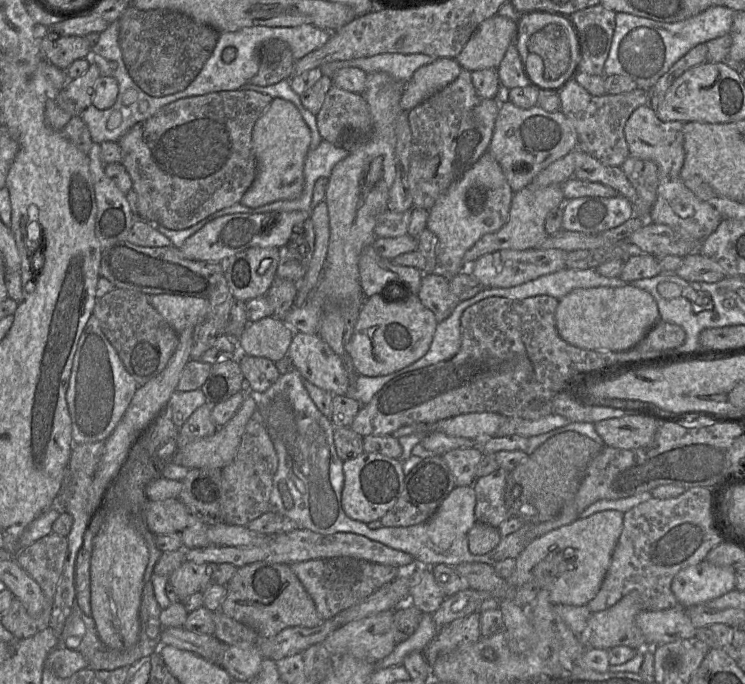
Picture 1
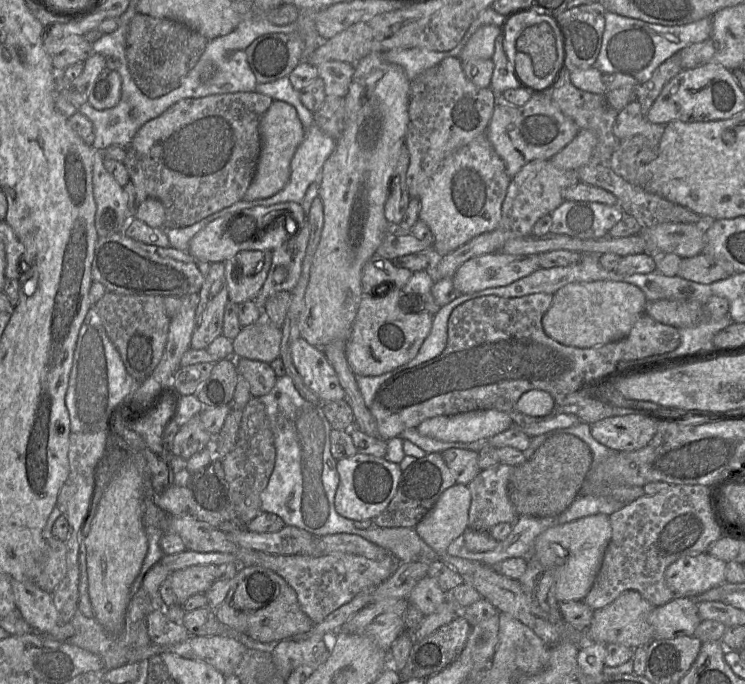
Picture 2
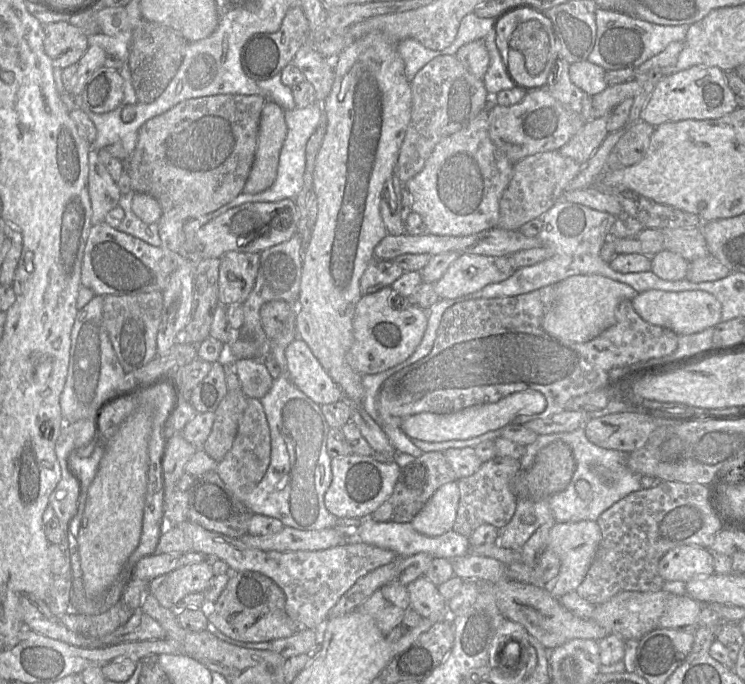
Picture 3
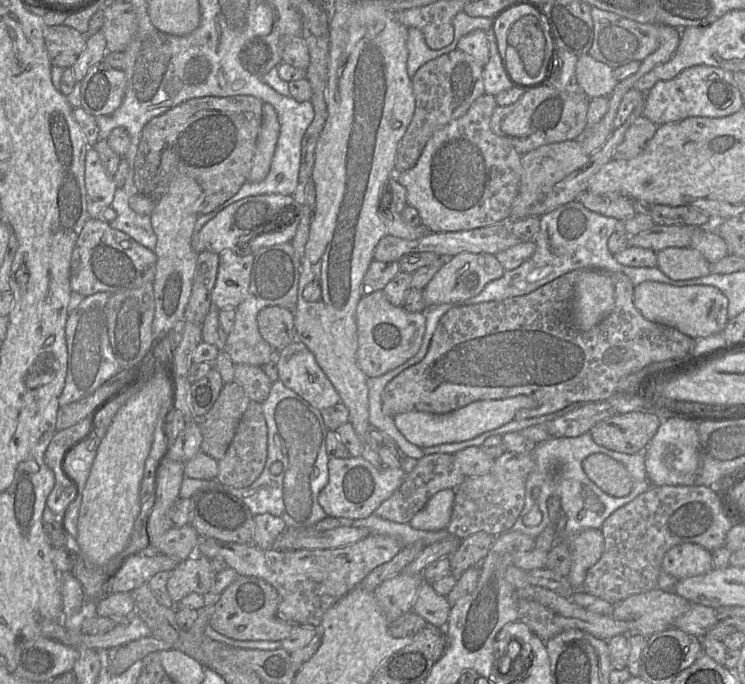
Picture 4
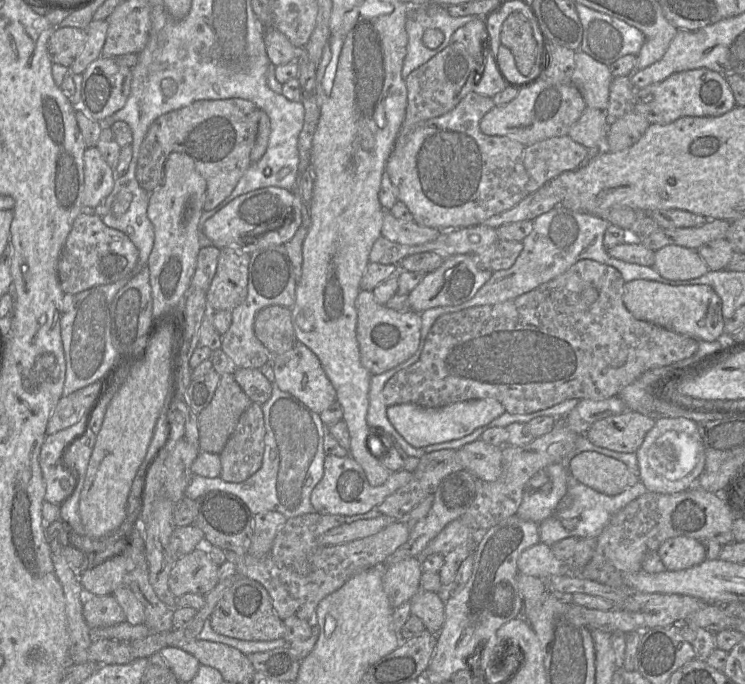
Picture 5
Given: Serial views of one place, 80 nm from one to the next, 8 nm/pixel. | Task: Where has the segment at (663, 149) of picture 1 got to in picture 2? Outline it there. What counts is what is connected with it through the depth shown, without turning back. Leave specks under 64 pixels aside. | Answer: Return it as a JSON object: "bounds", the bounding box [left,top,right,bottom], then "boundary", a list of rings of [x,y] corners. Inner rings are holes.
{"bounds":[613,100,665,148],"boundary":[[[634,100],[618,112],[613,133],[619,140],[624,140],[634,135],[643,135],[653,147],[657,148],[664,129],[665,125],[663,124],[649,122],[643,113],[640,103]]]}

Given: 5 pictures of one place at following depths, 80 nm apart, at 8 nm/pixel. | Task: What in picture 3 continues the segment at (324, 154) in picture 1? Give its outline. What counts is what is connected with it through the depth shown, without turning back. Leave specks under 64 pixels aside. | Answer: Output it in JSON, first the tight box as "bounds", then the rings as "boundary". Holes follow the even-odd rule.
{"bounds":[226,101,322,210],"boundary":[[[316,101],[304,108],[297,107],[295,109],[285,110],[287,135],[280,151],[277,176],[274,183],[260,193],[249,194],[244,191],[241,192],[235,199],[226,204],[228,210],[247,202],[277,202],[286,198],[296,198],[303,187],[306,144],[319,124],[321,108],[322,104]]]}

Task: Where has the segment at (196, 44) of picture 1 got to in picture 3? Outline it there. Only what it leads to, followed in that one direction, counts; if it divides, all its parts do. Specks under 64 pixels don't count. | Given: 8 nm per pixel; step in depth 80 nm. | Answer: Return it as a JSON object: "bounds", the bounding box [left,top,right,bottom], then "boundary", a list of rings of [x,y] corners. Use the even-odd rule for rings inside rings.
{"bounds":[129,20,187,104],"boundary":[[[144,20],[132,30],[129,54],[133,85],[137,99],[143,104],[153,103],[166,89],[181,65],[187,41],[173,29]]]}

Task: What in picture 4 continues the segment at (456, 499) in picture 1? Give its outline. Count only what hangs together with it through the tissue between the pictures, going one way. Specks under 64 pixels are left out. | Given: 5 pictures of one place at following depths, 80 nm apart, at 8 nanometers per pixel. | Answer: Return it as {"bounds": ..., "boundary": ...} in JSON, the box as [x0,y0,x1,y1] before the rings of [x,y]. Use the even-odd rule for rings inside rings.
{"bounds":[409,488,456,531],"boundary":[[[452,488],[435,493],[413,516],[409,525],[414,529],[424,531],[446,529],[452,517],[455,494],[456,490]]]}

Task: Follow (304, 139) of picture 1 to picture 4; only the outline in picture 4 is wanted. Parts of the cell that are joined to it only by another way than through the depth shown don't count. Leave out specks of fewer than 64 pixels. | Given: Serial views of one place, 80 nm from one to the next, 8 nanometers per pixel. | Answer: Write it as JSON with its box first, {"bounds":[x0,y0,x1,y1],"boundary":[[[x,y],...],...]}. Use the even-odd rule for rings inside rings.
{"bounds":[248,103,280,182],"boundary":[[[264,103],[256,149],[248,179],[249,182],[261,182],[267,177],[279,137],[279,131],[280,124],[275,108],[269,103]]]}

